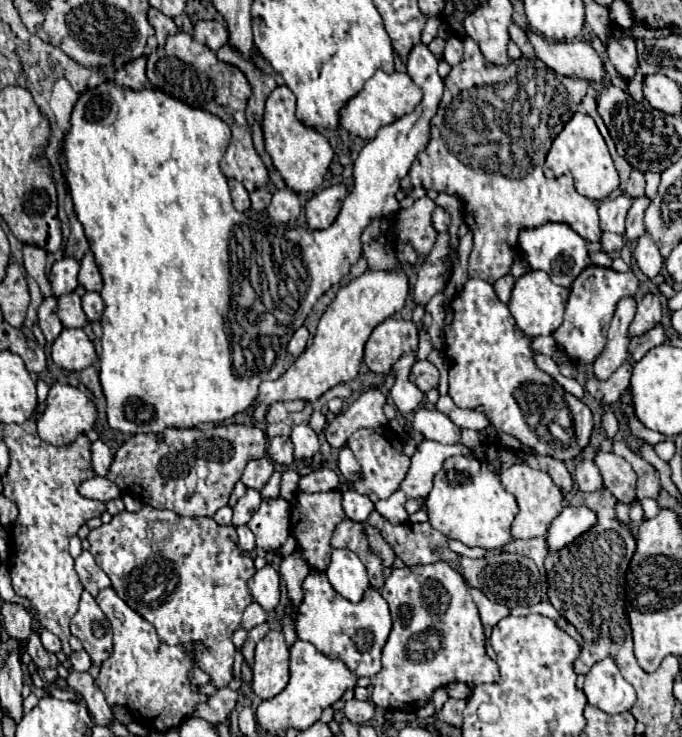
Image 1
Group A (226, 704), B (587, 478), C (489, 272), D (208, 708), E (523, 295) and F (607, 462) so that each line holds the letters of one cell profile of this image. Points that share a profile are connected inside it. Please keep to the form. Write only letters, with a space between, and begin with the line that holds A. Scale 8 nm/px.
A D
B
C
E
F

